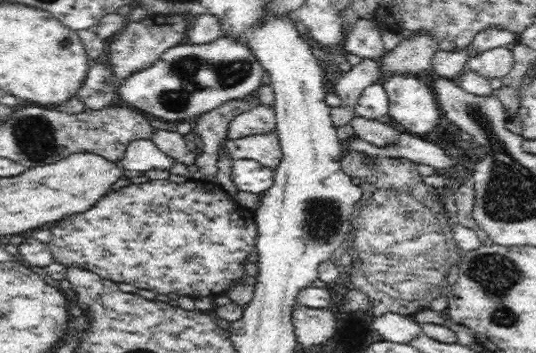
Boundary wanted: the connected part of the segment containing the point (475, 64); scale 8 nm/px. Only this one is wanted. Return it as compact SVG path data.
M502 46L470 57L465 64L465 70L477 72L480 76L492 80L492 78L504 78L510 72L512 65L513 54L511 49Z

